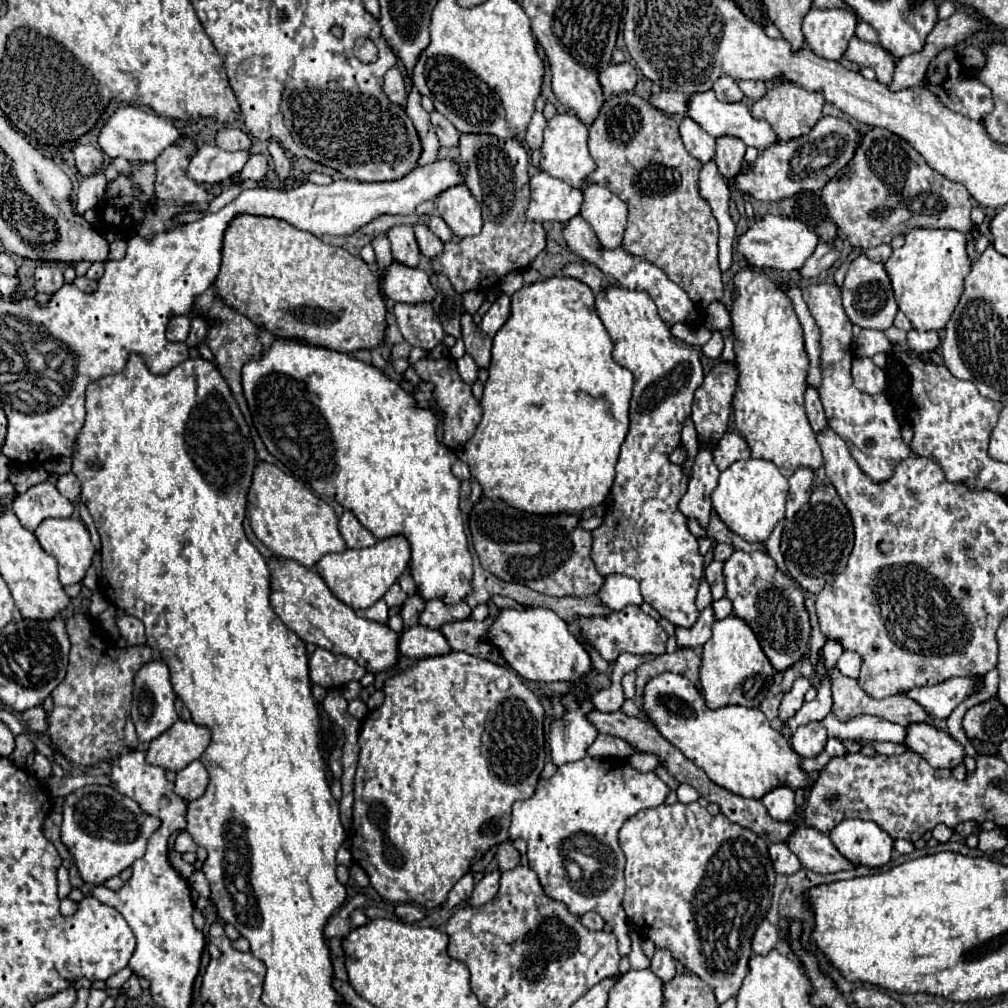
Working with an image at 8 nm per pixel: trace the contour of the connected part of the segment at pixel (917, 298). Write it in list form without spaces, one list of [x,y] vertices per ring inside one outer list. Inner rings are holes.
[[[911,229],[905,245],[895,249],[885,269],[889,273],[899,309],[907,315],[917,331],[941,331],[951,319],[957,299],[963,295],[963,279],[971,271],[967,257],[967,239],[953,229]]]

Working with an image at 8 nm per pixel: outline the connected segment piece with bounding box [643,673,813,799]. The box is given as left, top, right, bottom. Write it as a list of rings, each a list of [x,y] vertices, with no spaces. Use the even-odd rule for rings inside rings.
[[[663,673],[651,679],[645,685],[643,699],[643,709],[657,731],[689,761],[701,767],[719,787],[751,799],[761,799],[777,787],[811,791],[813,781],[801,767],[803,759],[793,751],[789,739],[769,725],[761,709],[729,705],[711,711],[693,683],[675,673]]]

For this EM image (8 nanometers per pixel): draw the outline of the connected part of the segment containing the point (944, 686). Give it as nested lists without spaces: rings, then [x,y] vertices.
[[[973,675],[953,677],[931,687],[911,689],[905,695],[917,701],[919,705],[923,705],[933,719],[947,719],[959,703],[963,703],[967,697],[971,697],[977,691],[981,681],[983,677],[979,675],[977,677]]]

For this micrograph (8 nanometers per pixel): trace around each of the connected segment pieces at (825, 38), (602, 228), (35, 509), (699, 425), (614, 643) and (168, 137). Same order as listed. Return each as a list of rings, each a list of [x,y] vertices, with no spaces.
[[[811,9],[803,19],[805,43],[817,57],[839,61],[847,49],[849,39],[855,35],[855,25],[857,25],[857,17],[847,9],[821,9],[821,11]]]
[[[591,183],[583,191],[581,215],[605,249],[617,249],[621,245],[627,223],[627,205],[617,195]]]
[[[49,481],[33,485],[23,495],[19,495],[11,511],[17,515],[21,525],[29,531],[35,531],[43,519],[49,517],[71,517],[73,505],[57,491],[57,487]]]
[[[717,361],[711,367],[711,371],[705,375],[705,381],[701,383],[701,387],[697,387],[695,399],[693,399],[691,419],[695,423],[699,445],[717,443],[721,439],[721,435],[725,435],[727,423],[729,423],[729,415],[731,415],[731,401],[733,401],[735,389],[737,389],[737,367],[735,367],[735,363]]]
[[[629,605],[621,611],[611,611],[607,617],[585,617],[585,619],[575,619],[581,639],[595,647],[599,655],[607,661],[613,663],[621,653],[633,653],[633,655],[645,655],[645,653],[655,653],[663,655],[665,653],[665,643],[667,643],[667,633],[661,629],[661,625],[645,615],[637,605]]]
[[[121,107],[115,111],[115,115],[109,119],[109,123],[103,127],[99,135],[99,145],[105,151],[109,159],[123,157],[127,161],[155,161],[161,151],[173,143],[179,141],[179,131],[169,119],[163,119],[157,113],[143,111],[139,107]]]

